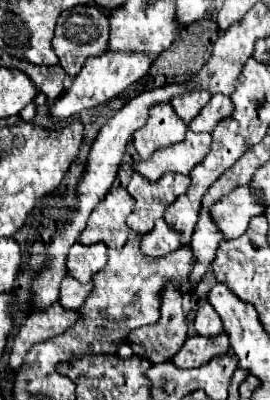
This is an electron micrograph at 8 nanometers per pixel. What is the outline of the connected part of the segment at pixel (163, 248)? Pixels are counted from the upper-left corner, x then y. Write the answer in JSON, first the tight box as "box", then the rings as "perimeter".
{"box":[141,220,179,258],"perimeter":[[[165,220],[157,222],[157,226],[141,236],[141,252],[149,258],[163,258],[165,254],[173,252],[179,248],[179,234],[171,230]]]}

